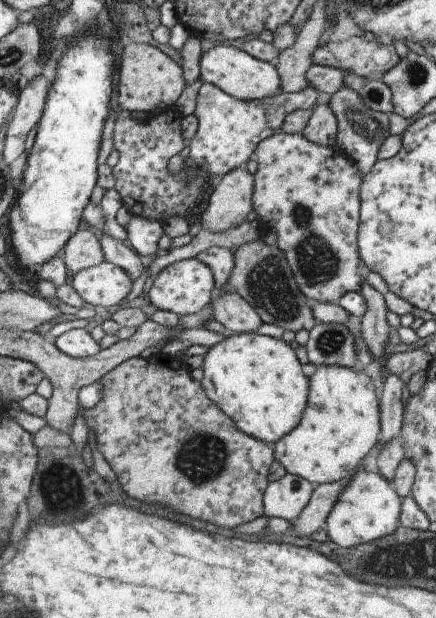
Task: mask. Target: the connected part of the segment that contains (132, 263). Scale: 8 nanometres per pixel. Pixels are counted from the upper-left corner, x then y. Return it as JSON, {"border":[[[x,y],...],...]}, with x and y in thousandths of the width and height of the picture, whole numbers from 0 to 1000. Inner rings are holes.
{"border":[[[239,375],[225,385],[241,421],[287,437],[294,450],[307,456],[330,437],[326,424],[307,405],[275,387],[252,385]]]}

